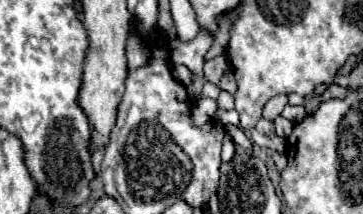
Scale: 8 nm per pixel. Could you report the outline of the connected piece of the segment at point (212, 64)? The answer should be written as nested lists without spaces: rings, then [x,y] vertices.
[[[221,54],[213,60],[209,60],[203,68],[203,74],[205,74],[205,80],[207,82],[213,82],[215,86],[219,86],[219,80],[223,76],[223,72],[229,68],[229,60],[227,60],[227,54]]]

